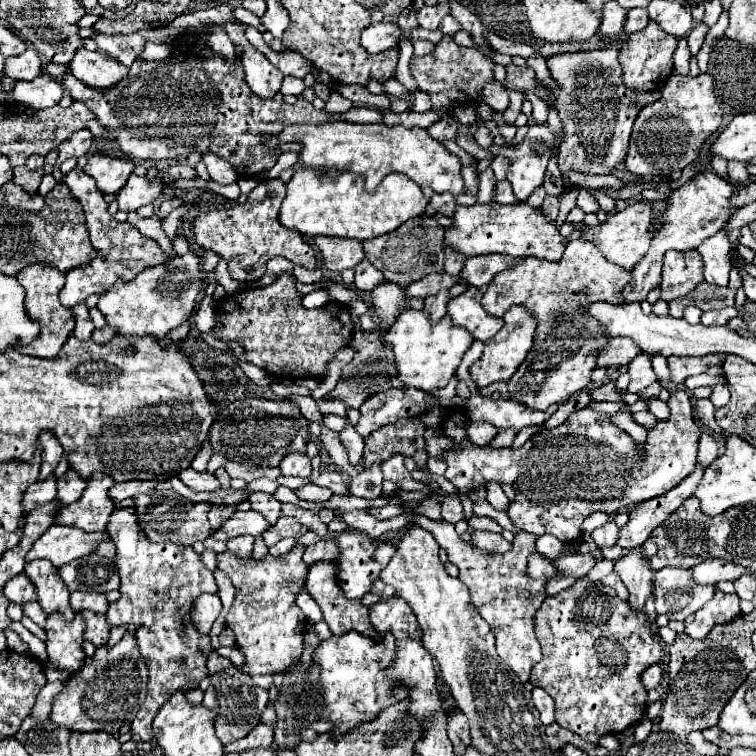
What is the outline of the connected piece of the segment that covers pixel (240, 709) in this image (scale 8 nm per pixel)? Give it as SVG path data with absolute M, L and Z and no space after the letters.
M228 667L210 675L210 687L206 689L202 701L202 705L214 713L216 737L222 741L222 745L246 737L248 731L260 723L260 715L266 709L266 703L268 703L268 691L254 685L252 677L240 673L240 669L236 667Z

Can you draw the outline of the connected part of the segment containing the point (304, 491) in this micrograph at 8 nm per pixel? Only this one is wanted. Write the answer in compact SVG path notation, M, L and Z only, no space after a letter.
M308 483L308 485L302 485L300 489L296 489L296 495L304 501L326 501L332 497L332 491L326 487L318 487L314 483Z

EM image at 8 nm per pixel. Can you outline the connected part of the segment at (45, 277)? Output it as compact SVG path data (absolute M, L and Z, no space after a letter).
M28 265L24 267L18 275L16 275L18 283L26 287L26 301L24 307L30 315L30 319L34 319L40 325L40 335L30 343L30 345L16 345L16 351L24 353L24 355L34 355L34 357L44 357L44 359L52 359L58 355L60 347L66 343L66 339L70 337L72 329L74 329L74 319L72 319L72 311L68 307L62 307L58 301L58 291L64 285L64 273L50 269L48 265Z

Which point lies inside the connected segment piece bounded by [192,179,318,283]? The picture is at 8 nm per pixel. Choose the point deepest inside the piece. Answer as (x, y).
(247, 235)

